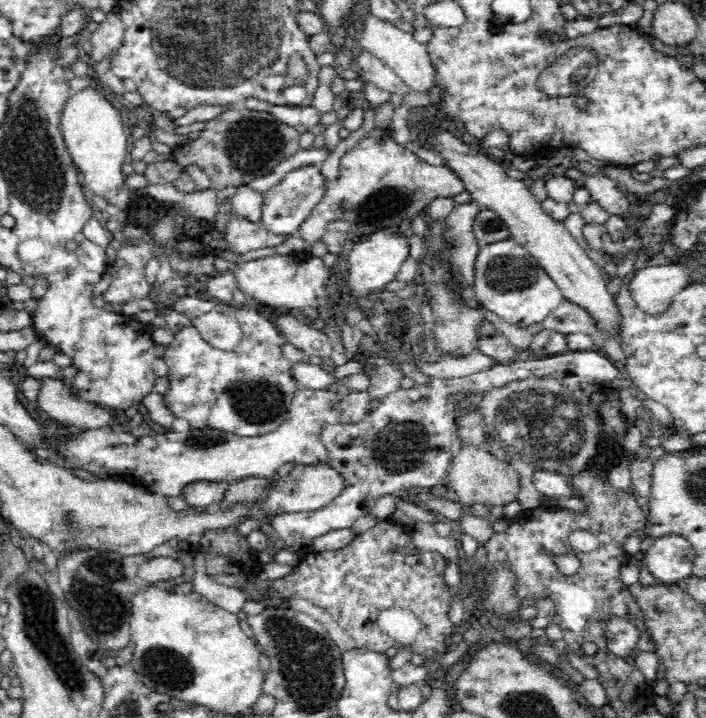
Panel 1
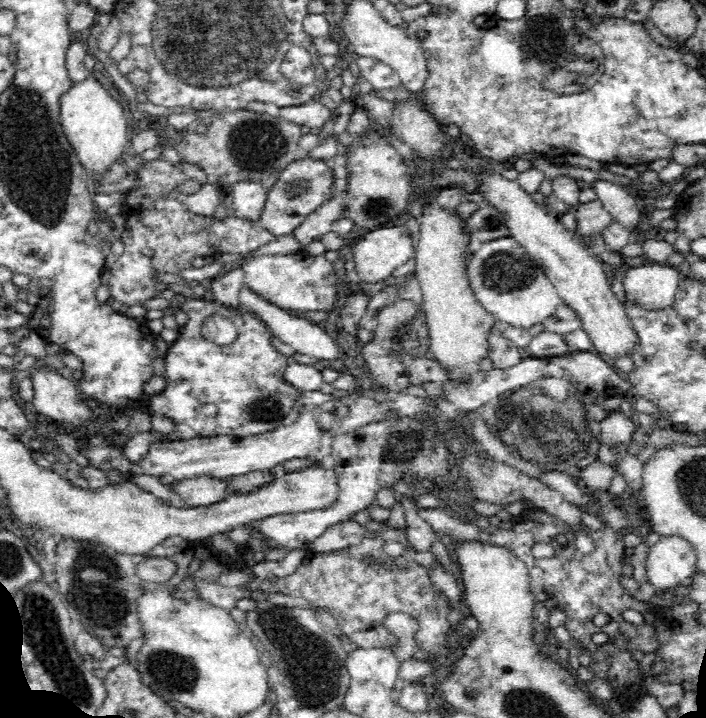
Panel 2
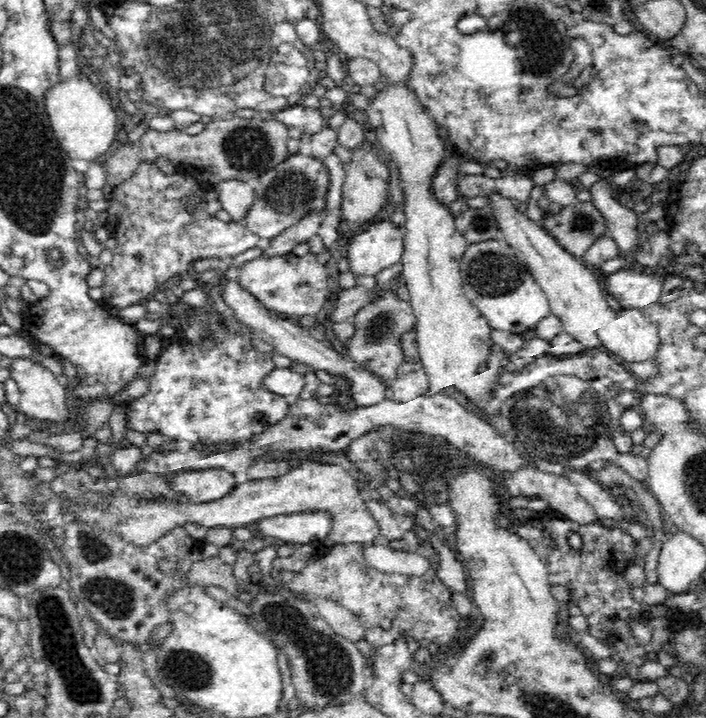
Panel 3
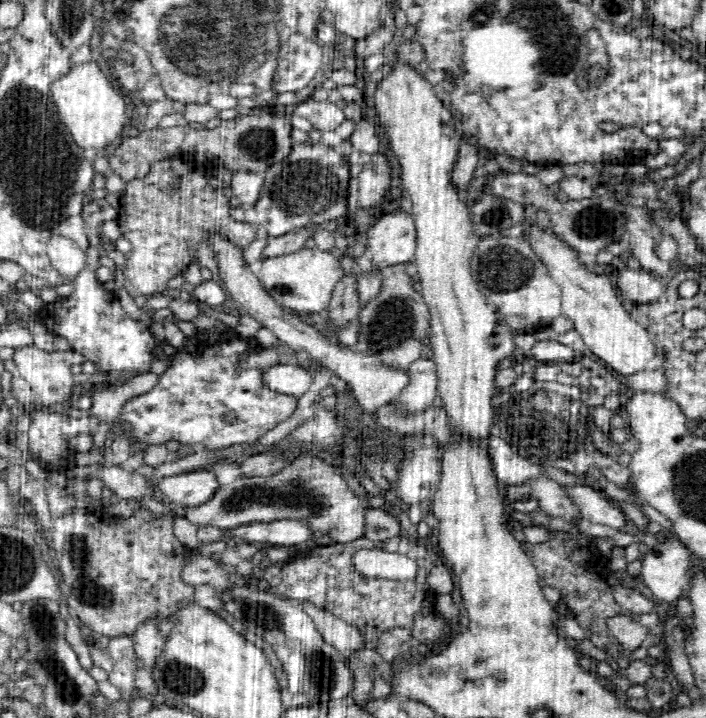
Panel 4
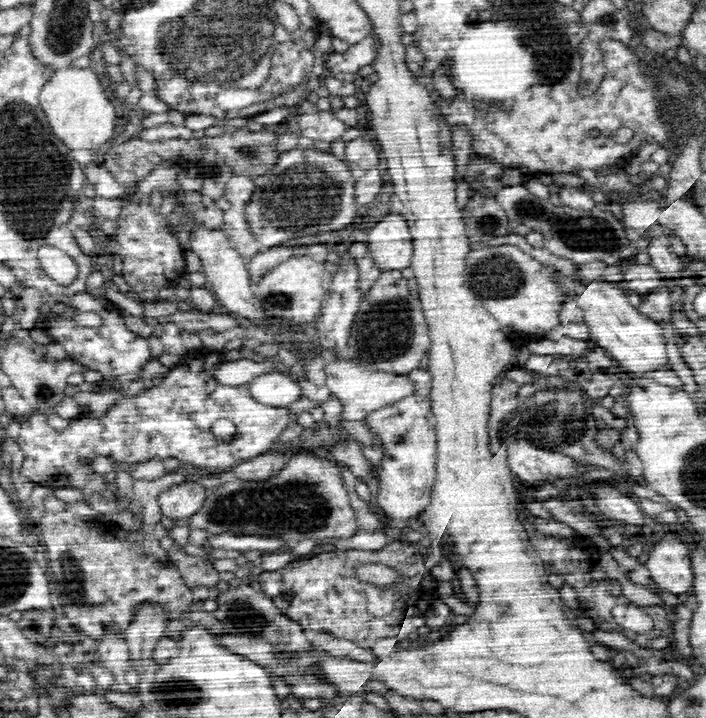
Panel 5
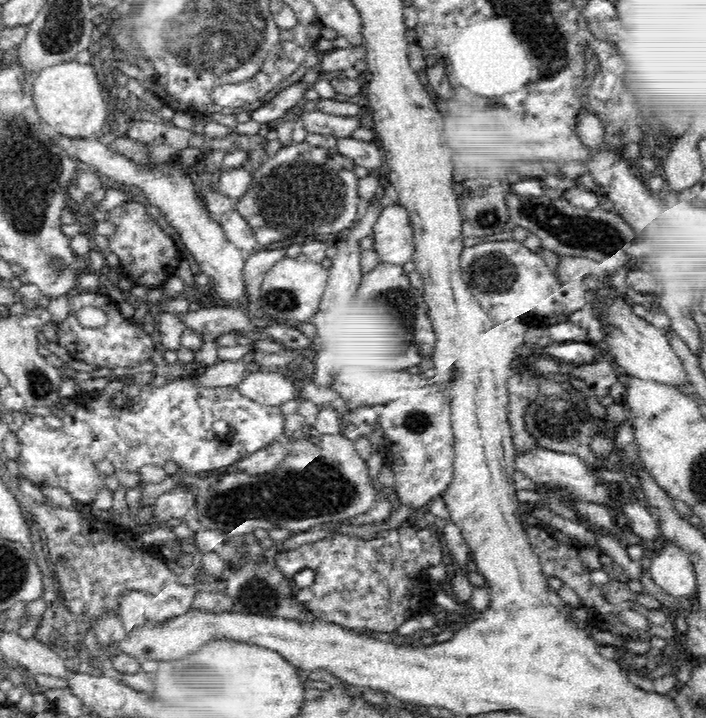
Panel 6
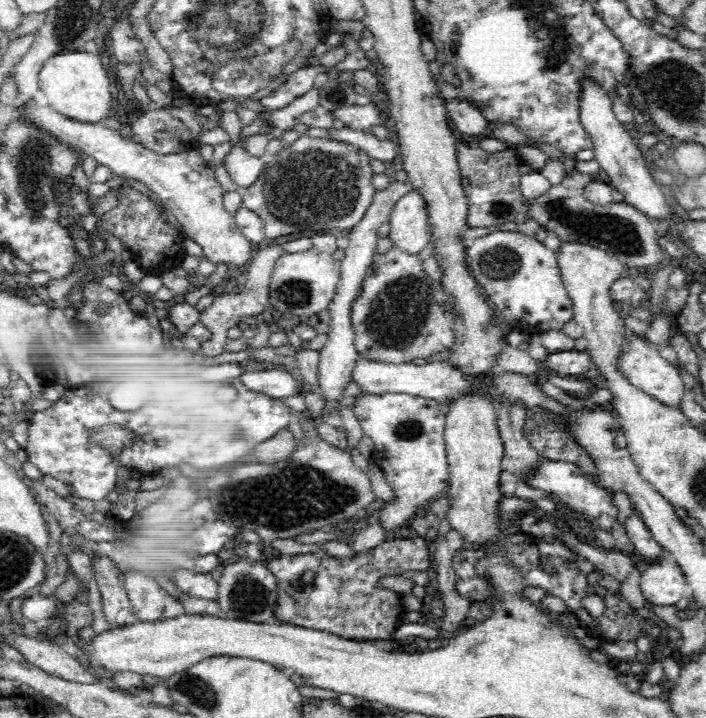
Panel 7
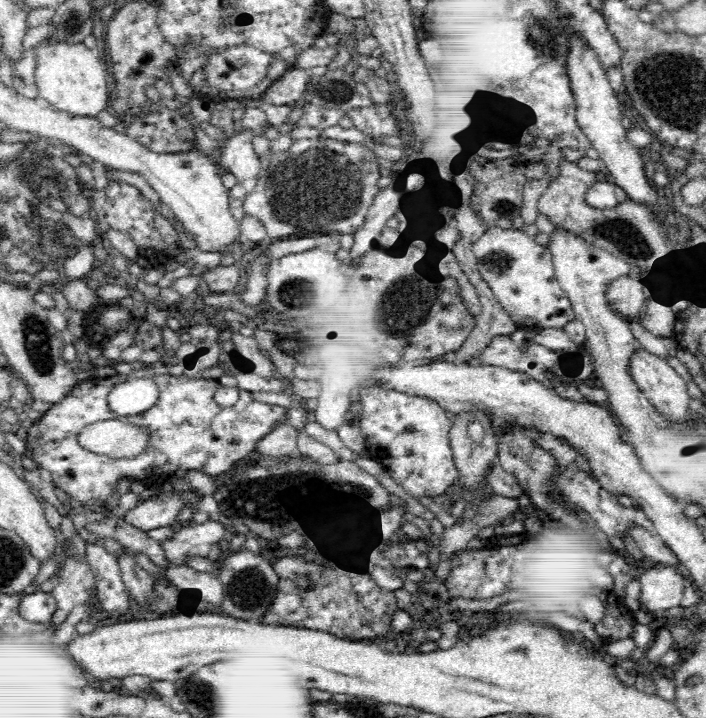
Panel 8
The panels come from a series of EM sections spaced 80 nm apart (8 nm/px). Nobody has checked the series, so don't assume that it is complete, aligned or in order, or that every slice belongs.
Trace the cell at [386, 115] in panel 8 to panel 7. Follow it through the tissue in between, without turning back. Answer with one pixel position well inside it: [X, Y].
[364, 118]

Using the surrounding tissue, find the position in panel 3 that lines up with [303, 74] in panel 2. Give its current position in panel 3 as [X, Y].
[292, 78]

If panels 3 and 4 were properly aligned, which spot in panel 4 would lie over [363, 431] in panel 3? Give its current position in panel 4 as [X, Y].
[352, 435]

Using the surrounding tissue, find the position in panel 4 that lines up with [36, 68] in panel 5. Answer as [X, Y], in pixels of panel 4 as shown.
[43, 58]

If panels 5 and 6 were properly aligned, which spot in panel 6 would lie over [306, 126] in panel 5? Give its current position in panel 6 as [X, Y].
[304, 124]

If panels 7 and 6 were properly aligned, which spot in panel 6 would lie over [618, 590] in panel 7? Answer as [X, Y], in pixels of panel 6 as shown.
[627, 582]

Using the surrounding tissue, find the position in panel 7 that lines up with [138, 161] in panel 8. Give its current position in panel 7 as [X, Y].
[138, 161]

